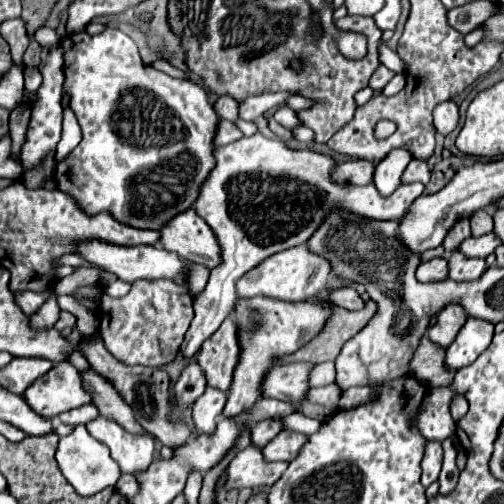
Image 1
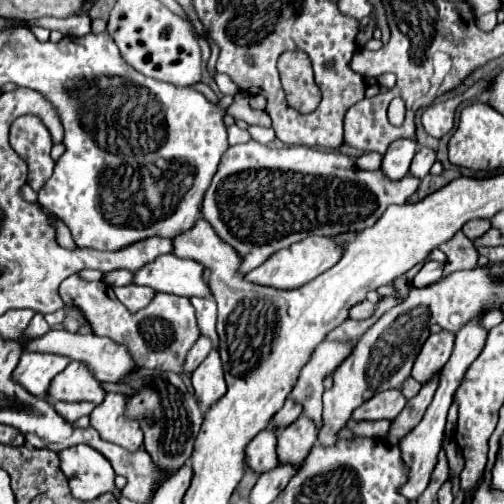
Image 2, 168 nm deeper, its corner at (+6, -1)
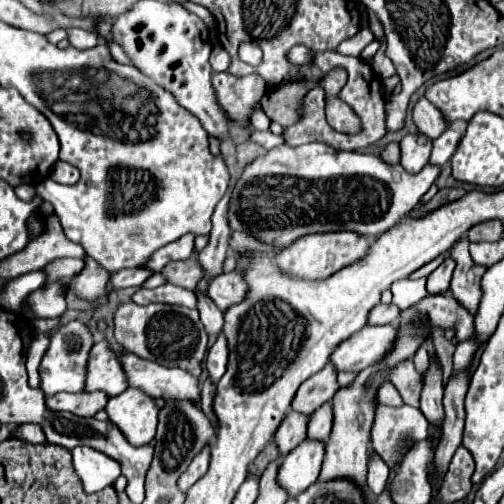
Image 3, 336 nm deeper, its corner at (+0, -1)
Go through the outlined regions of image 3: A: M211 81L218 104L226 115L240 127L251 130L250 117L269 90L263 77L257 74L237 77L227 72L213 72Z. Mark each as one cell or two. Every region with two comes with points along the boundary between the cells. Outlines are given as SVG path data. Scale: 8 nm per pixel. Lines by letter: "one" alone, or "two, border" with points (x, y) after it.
A: one

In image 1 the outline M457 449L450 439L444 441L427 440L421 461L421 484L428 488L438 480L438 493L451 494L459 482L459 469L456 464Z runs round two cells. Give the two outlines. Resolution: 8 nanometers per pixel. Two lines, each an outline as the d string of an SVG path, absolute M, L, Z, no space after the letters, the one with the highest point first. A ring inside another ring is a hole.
M427 440L423 448L423 458L421 461L422 475L421 484L428 488L432 482L436 482L440 475L443 464L444 449L442 441Z
M450 439L442 441L444 449L443 464L441 467L440 475L438 477L438 493L441 495L451 494L456 489L459 482L459 469L456 464L457 449L452 445Z

